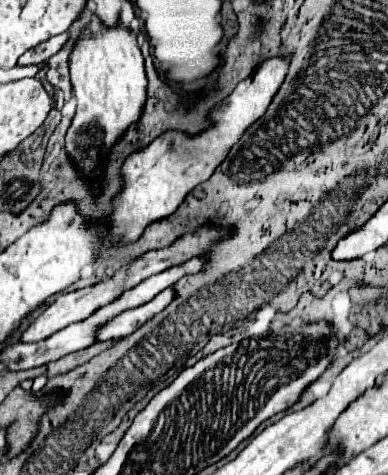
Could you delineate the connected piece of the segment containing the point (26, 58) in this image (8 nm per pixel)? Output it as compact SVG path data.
M63 32L59 36L53 36L49 40L45 40L43 44L37 44L35 48L27 50L21 58L19 58L19 66L27 66L27 64L39 64L43 60L49 60L53 54L57 54L65 42L69 40L69 32Z

